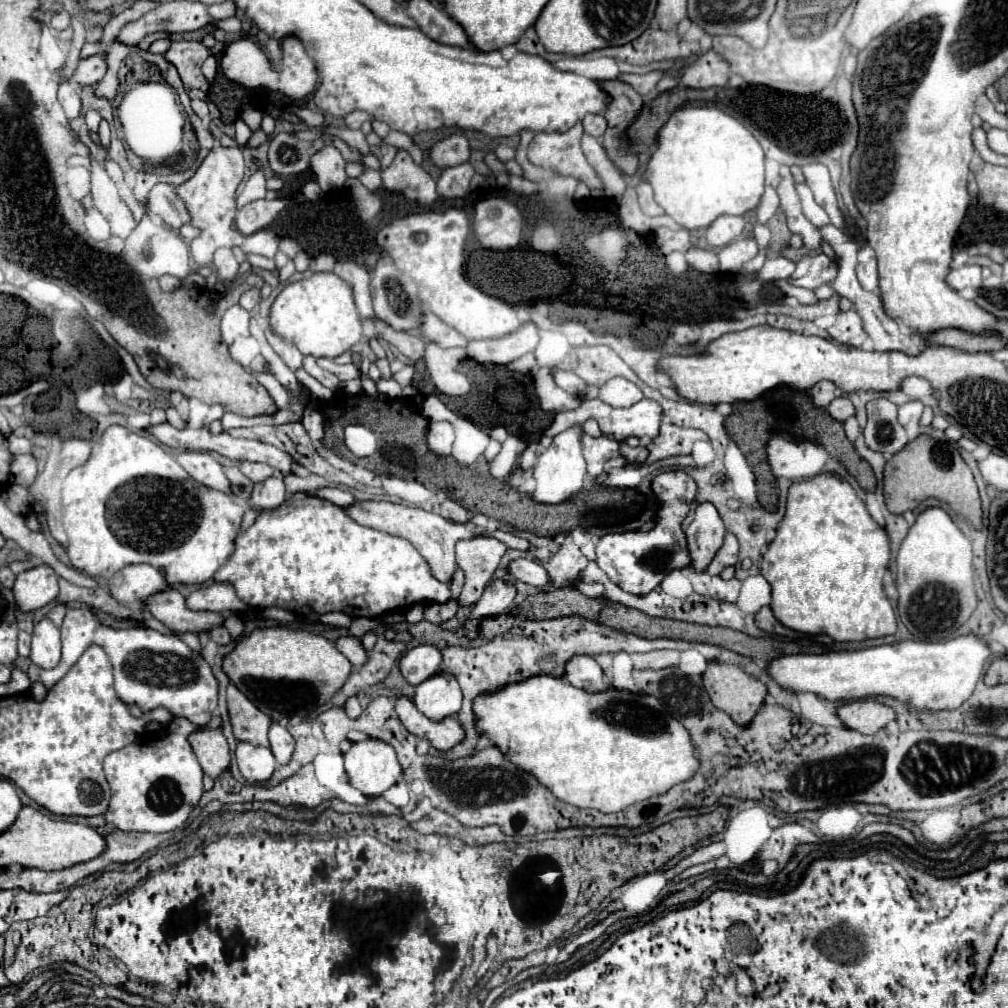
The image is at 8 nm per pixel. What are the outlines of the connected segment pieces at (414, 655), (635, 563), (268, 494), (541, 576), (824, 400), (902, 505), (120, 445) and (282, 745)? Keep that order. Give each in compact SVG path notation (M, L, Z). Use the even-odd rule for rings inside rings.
M418 645L404 653L404 659L400 659L400 671L410 685L420 685L436 673L444 673L442 653L434 645Z
M668 471L652 481L654 493L660 497L662 507L658 511L656 527L648 533L612 533L600 537L596 545L596 563L608 575L612 583L616 583L626 593L646 595L674 569L682 569L690 565L686 535L682 533L682 519L690 511L690 503L696 497L696 483L684 471Z
M270 477L270 479L254 485L248 505L258 511L272 511L272 509L280 507L284 503L284 499L286 499L284 481L280 477Z
M516 559L516 561L512 561L510 573L512 573L514 579L524 581L524 583L534 585L534 587L552 585L552 579L550 579L548 571L534 559Z
M820 381L810 389L810 395L812 395L812 401L816 407L828 407L832 403L832 399L836 399L840 395L840 391L834 383Z
M920 435L900 455L894 455L886 463L884 471L884 497L888 511L894 515L904 515L906 511L914 511L920 501L938 499L950 505L950 509L962 517L966 517L976 529L982 529L982 507L980 495L970 467L960 457L960 451L946 441L936 441L928 435Z
M110 425L104 431L104 435L94 443L88 461L84 465L72 469L68 473L68 477L64 479L64 487L62 487L62 525L64 525L68 541L70 541L70 545L68 545L70 563L78 571L82 571L82 573L86 573L90 577L98 577L98 579L110 579L116 571L120 571L120 569L124 569L126 565L132 565L132 563L148 563L152 567L166 569L166 581L170 585L176 585L176 583L206 583L228 561L228 555L232 555L232 551L234 551L234 539L236 539L236 535L240 531L242 515L244 515L244 507L238 505L238 503L234 503L230 495L196 483L178 465L178 461L174 459L172 453L168 453L166 449L162 449L156 441L152 441L152 439L148 439L144 435L138 435L138 433L134 433L134 431L130 431L130 429L122 427L122 425Z
M274 723L272 725L272 731L270 731L270 749L272 749L272 753L274 753L274 757L276 757L276 761L280 765L290 763L292 753L294 753L294 739L278 723Z

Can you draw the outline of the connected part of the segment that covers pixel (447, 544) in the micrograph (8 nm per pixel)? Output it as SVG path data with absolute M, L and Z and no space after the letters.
M360 501L360 503L352 505L352 507L348 507L346 511L360 525L368 525L368 527L374 527L378 531L384 531L388 535L396 535L396 537L408 539L418 549L418 553L428 561L432 573L442 583L448 583L452 579L456 567L458 567L458 563L454 559L454 545L460 539L471 539L476 535L486 535L497 538L499 541L504 542L505 545L508 545L508 547L512 547L512 549L524 549L524 551L528 549L528 543L523 538L514 537L514 534L502 529L490 533L489 530L473 524L470 520L466 523L457 523L436 513L418 509L418 507L396 505L396 503L388 503L388 501Z

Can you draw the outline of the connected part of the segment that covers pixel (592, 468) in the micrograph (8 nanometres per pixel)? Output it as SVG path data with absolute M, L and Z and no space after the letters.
M582 435L582 453L588 463L588 479L596 481L604 471L604 463L612 457L618 457L618 443L604 435L598 439Z

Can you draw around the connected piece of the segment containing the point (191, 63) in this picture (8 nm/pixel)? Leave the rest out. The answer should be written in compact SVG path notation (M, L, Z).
M174 41L172 47L164 53L164 57L176 65L182 83L186 89L202 89L208 91L208 81L202 75L200 67L208 55L221 54L225 49L225 44L217 42L212 49L206 49L202 43L194 41Z

